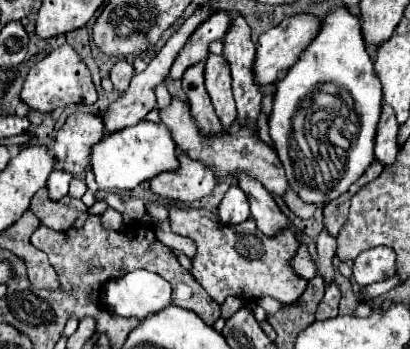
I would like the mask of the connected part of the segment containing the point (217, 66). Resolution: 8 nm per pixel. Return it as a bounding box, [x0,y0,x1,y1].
[204,54,236,128]

